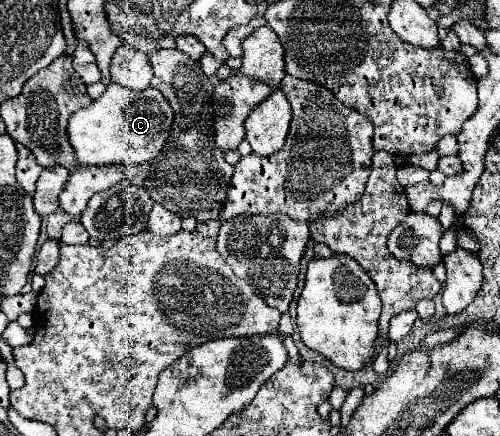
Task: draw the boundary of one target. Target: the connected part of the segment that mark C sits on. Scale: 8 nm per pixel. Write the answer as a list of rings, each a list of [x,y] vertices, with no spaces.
[[[110,84],[106,92],[84,110],[76,110],[68,120],[68,138],[78,164],[144,164],[150,162],[170,136],[174,112],[158,90],[146,88],[142,92],[126,90],[120,84]]]

